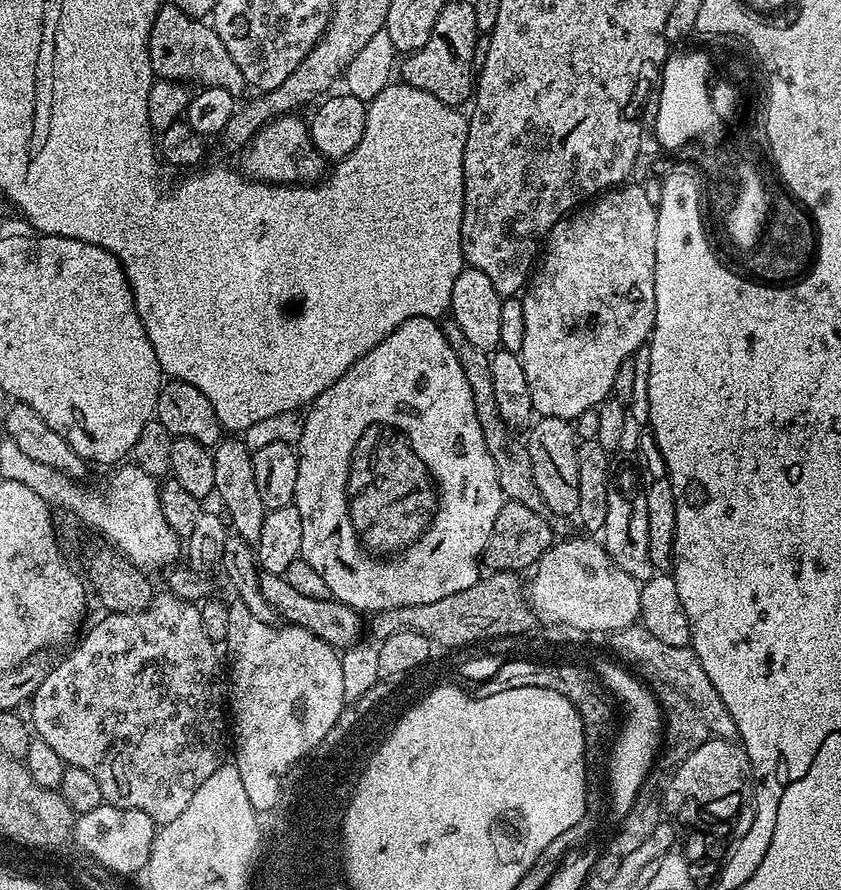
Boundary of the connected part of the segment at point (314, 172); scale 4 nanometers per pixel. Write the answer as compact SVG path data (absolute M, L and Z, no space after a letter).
M285 114L268 121L243 149L242 168L251 179L262 180L266 184L310 184L325 175L326 161L314 146L308 124L298 117L296 114Z

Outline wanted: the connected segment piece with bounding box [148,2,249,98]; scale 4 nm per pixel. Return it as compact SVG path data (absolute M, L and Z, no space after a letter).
M171 2L161 3L154 18L148 35L148 57L152 63L153 73L162 80L181 82L197 80L197 85L205 88L221 87L223 90L228 90L235 98L243 97L244 88L249 87L248 80L242 74L242 70L238 70L234 58L230 58L222 38L218 38L211 23L194 16L187 16Z

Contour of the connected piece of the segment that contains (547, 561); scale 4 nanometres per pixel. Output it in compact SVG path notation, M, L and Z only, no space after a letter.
M579 535L553 543L536 561L530 591L535 595L537 608L553 619L580 625L582 634L611 634L637 623L641 581L630 578L626 570L618 567L599 539Z

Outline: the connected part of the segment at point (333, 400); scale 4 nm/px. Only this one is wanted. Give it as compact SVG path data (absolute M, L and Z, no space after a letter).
M419 316L399 324L385 340L378 342L378 346L374 346L372 351L367 352L362 358L358 358L354 362L354 366L350 366L350 370L346 370L346 374L342 374L342 378L338 378L338 382L334 382L334 386L330 386L320 397L312 401L307 409L304 416L304 429L298 441L298 482L296 483L296 498L294 501L298 515L302 517L302 550L300 554L306 562L310 562L310 566L314 566L314 570L318 570L318 574L322 574L322 582L326 582L329 593L335 599L356 608L362 614L375 614L394 606L418 606L419 604L438 602L450 594L458 594L458 590L466 590L470 586L474 586L476 581L481 579L481 557L485 555L488 539L494 530L494 518L498 518L498 510L502 510L505 499L504 491L500 489L500 483L498 482L494 458L490 458L488 448L482 438L482 426L478 426L478 414L474 414L474 394L470 394L470 382L466 382L466 374L462 374L462 366L458 362L454 350L450 350L450 342L446 342L443 327L433 317Z

